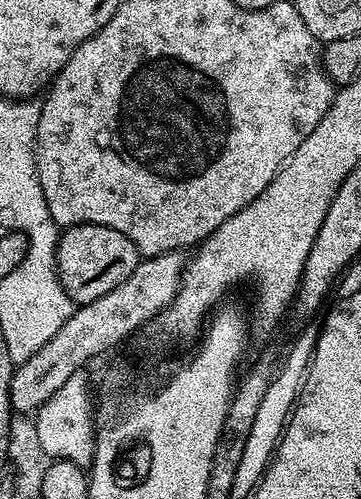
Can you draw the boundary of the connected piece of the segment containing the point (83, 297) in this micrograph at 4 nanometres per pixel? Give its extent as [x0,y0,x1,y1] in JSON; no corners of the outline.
[57,224,138,306]

